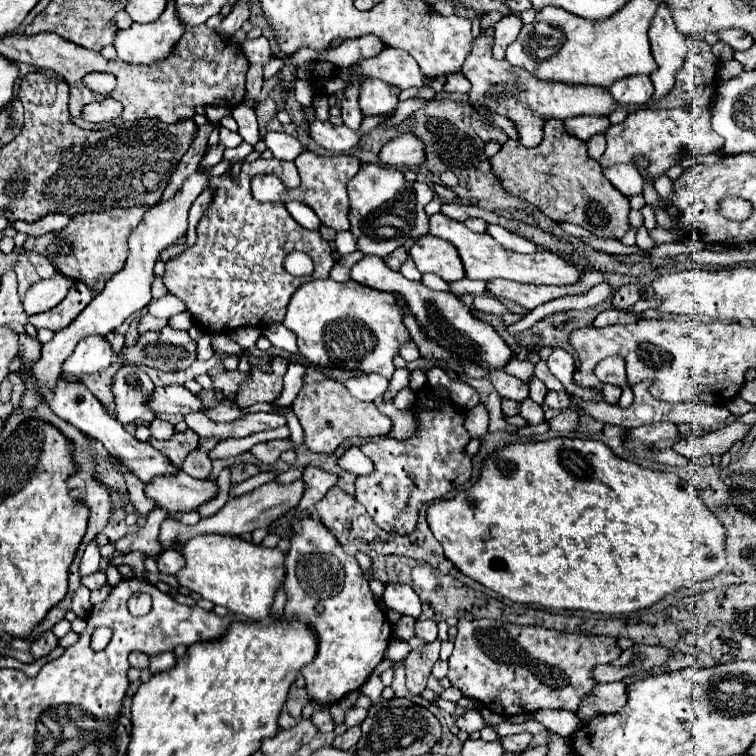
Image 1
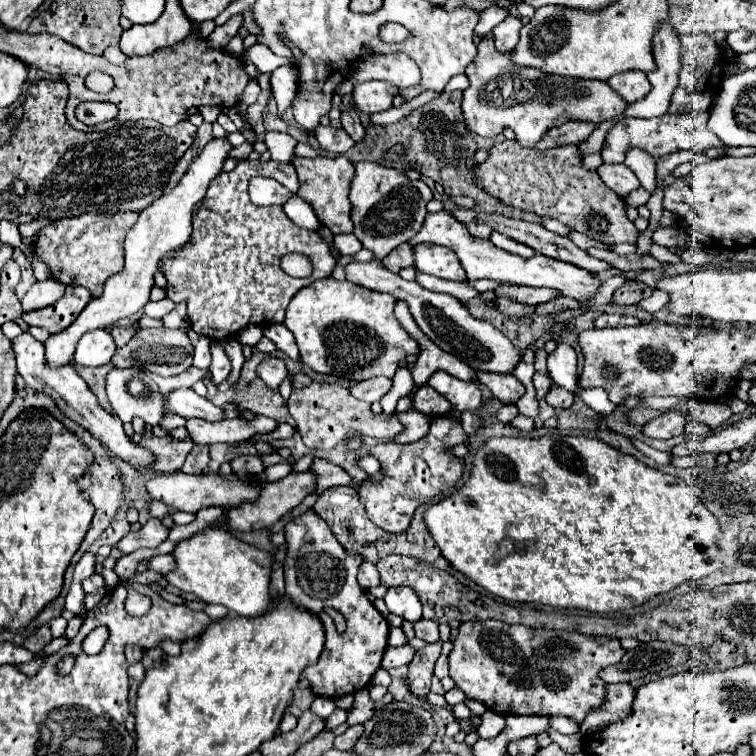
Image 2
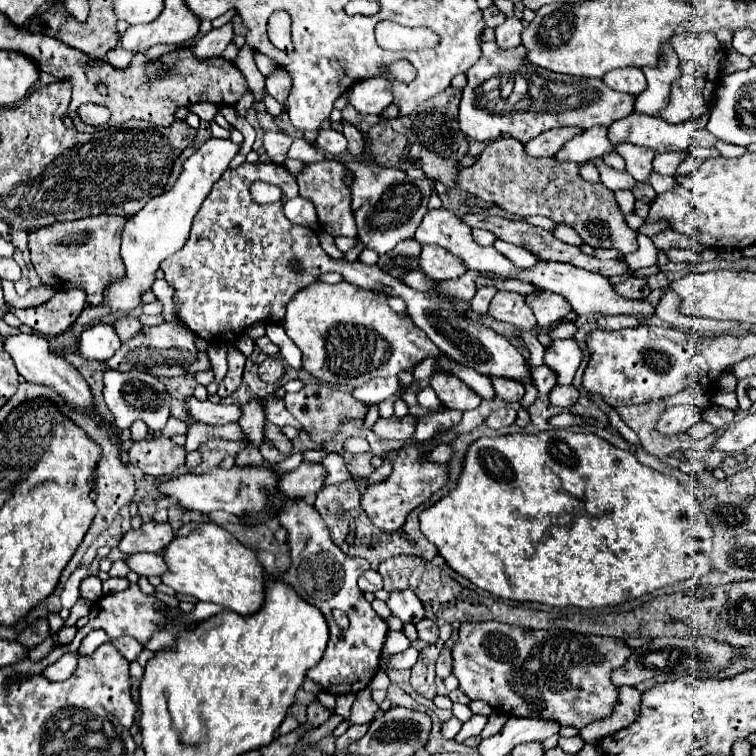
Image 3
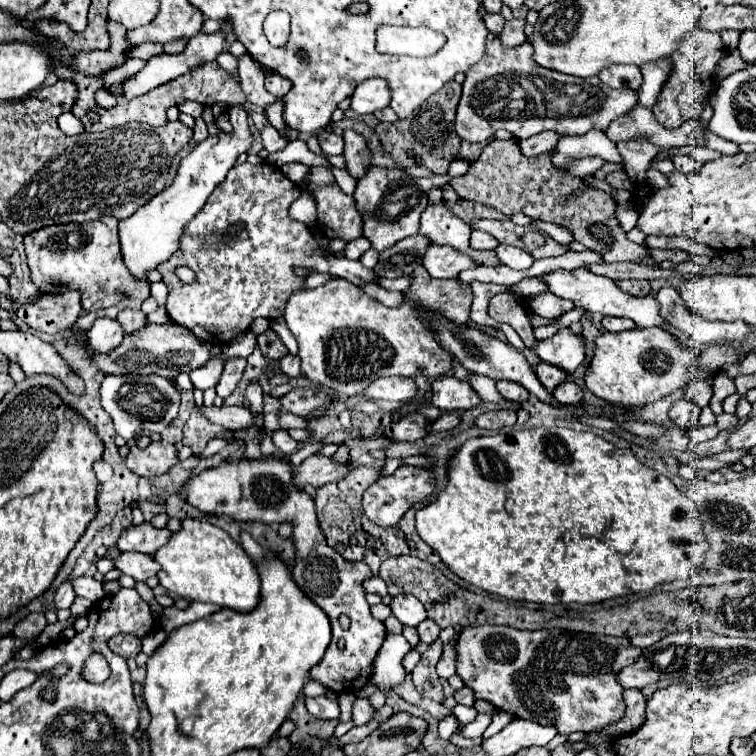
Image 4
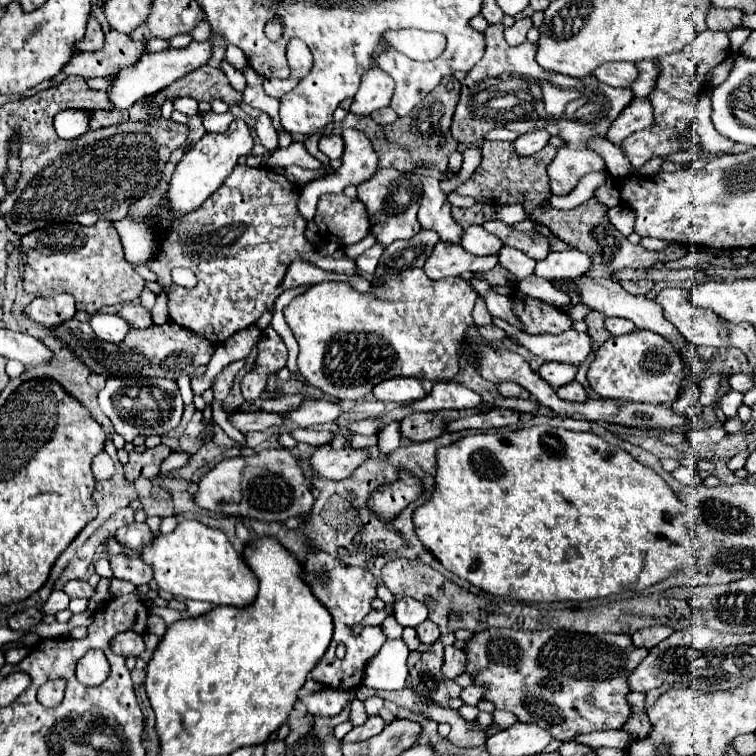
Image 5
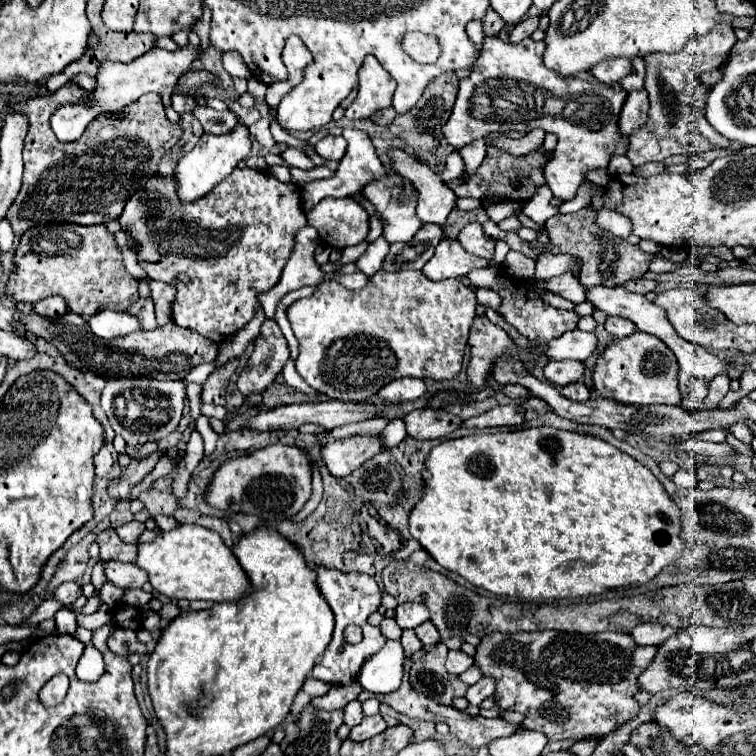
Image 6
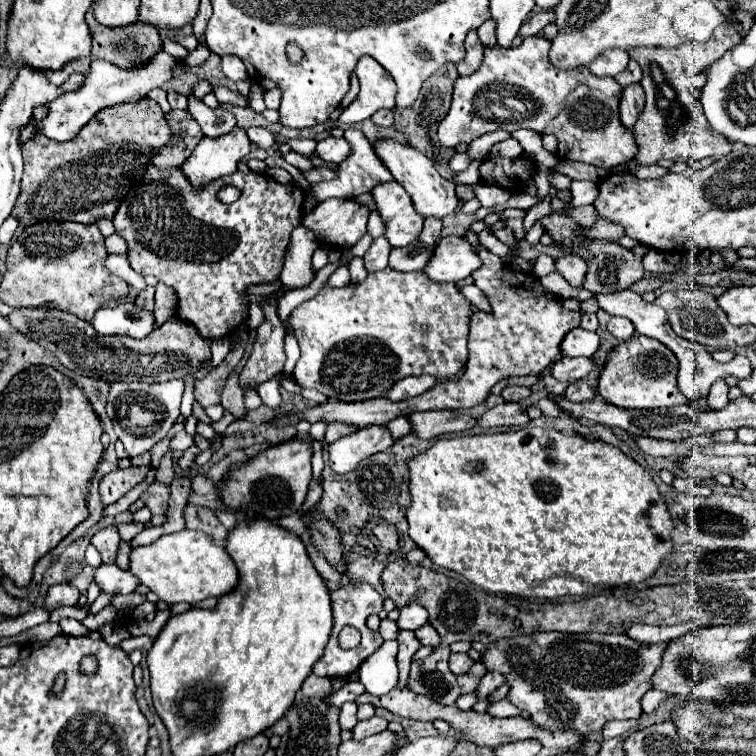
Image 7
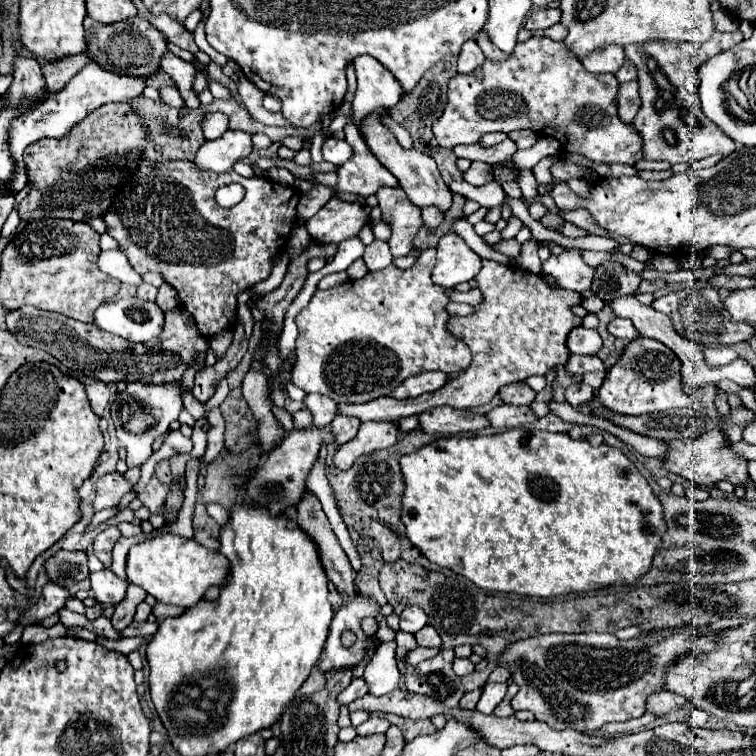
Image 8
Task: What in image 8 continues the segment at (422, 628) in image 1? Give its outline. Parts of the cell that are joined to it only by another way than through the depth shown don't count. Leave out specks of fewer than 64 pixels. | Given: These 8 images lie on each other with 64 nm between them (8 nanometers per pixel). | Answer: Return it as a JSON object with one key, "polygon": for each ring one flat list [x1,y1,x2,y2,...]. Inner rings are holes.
{"polygon":[[426,626,424,630,416,632,414,638,416,638,418,646,424,646,424,648,432,648,432,646,438,646,438,648,440,648,440,646,442,646,442,640,440,640,438,632,436,632,432,626]]}

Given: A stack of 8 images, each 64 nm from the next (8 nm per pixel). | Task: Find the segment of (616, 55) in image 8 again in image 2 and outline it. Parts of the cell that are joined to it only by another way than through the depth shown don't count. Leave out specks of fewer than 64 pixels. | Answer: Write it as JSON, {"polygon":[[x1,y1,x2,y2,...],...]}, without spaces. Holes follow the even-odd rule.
{"polygon":[[620,72,620,76,612,76,612,80,608,80,608,86,628,104,644,98,650,92,650,82,644,72]]}

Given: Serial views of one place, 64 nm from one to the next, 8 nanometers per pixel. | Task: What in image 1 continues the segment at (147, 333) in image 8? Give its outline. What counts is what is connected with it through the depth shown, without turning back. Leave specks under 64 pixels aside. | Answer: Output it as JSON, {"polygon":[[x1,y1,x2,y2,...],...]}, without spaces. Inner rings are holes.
{"polygon":[[86,336,76,346,74,354,64,362,62,372,68,380,80,380,86,372,102,372,112,362,112,346,106,336]]}

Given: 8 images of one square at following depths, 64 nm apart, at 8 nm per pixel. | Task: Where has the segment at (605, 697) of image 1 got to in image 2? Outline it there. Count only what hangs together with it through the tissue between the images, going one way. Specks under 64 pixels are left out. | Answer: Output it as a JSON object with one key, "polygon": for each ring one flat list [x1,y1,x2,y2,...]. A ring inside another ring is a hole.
{"polygon":[[610,684,606,686,606,704,602,706,602,710,592,710,592,714,588,714,586,722,580,724,580,732,584,736,594,734,598,730,604,730,606,726,620,722,624,718,628,718,632,714,632,704,636,698,636,690,630,684]]}

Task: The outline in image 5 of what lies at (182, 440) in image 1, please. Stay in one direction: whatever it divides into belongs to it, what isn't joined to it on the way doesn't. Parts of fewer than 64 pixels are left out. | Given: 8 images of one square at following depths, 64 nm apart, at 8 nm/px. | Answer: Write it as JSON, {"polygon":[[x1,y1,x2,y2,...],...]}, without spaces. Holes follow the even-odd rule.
{"polygon":[[160,444,152,450,144,452,130,452,128,466,124,466,124,474,128,482,134,482,138,478,154,478,160,470,160,462,170,454,170,448]]}

